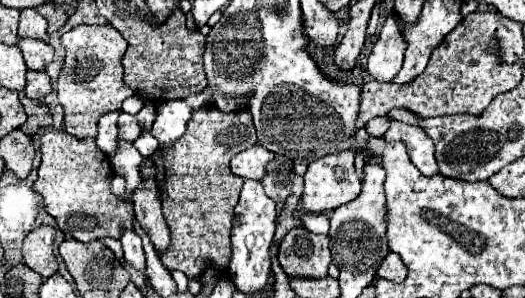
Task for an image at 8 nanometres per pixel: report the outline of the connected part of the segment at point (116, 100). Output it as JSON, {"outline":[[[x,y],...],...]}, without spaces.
{"outline":[[[78,25],[64,33],[60,41],[66,49],[66,59],[58,75],[56,93],[64,109],[64,129],[78,139],[94,137],[98,119],[108,111],[118,111],[122,101],[134,95],[122,81],[122,57],[128,43],[110,25]]]}

